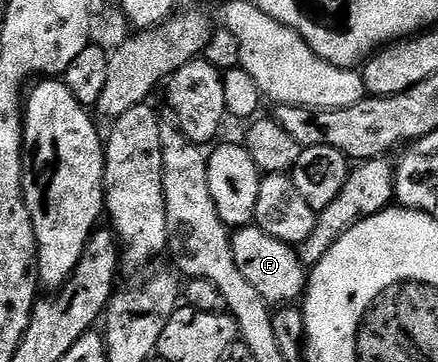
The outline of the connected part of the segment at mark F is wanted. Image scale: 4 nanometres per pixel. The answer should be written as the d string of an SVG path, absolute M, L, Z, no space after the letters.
M256 225L236 228L231 236L230 243L235 255L235 264L239 265L241 273L247 277L247 281L259 291L268 304L293 305L304 296L307 286L307 268L301 264L300 254L290 244L271 237L271 233Z

